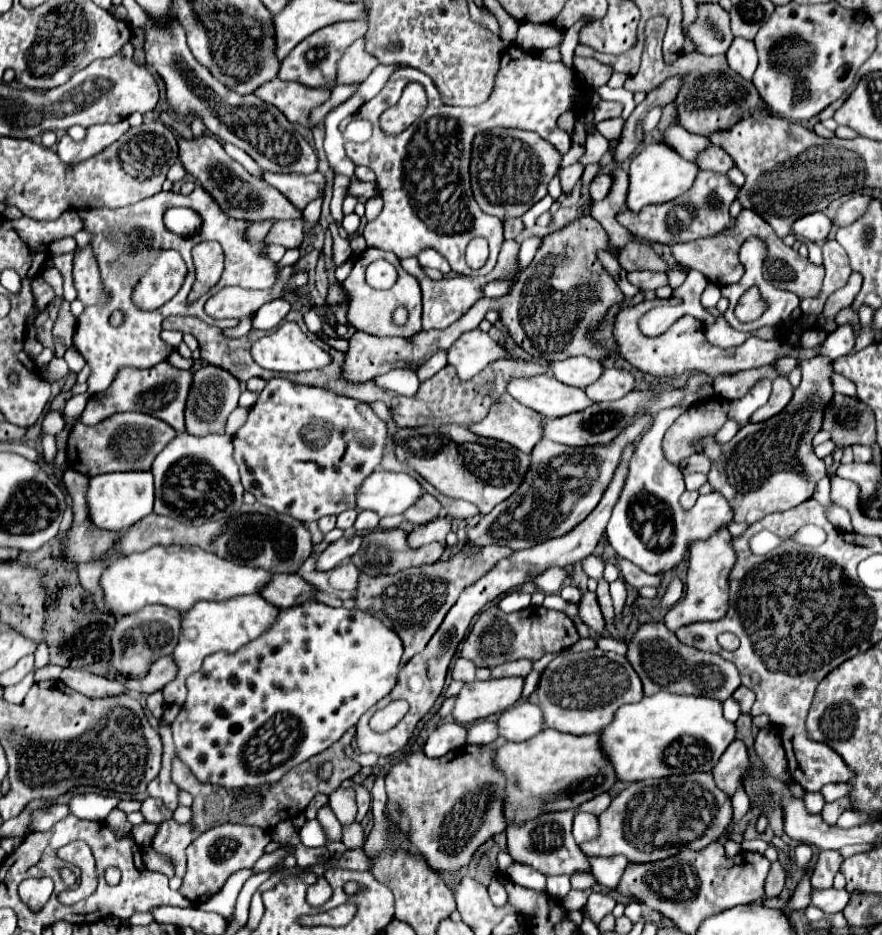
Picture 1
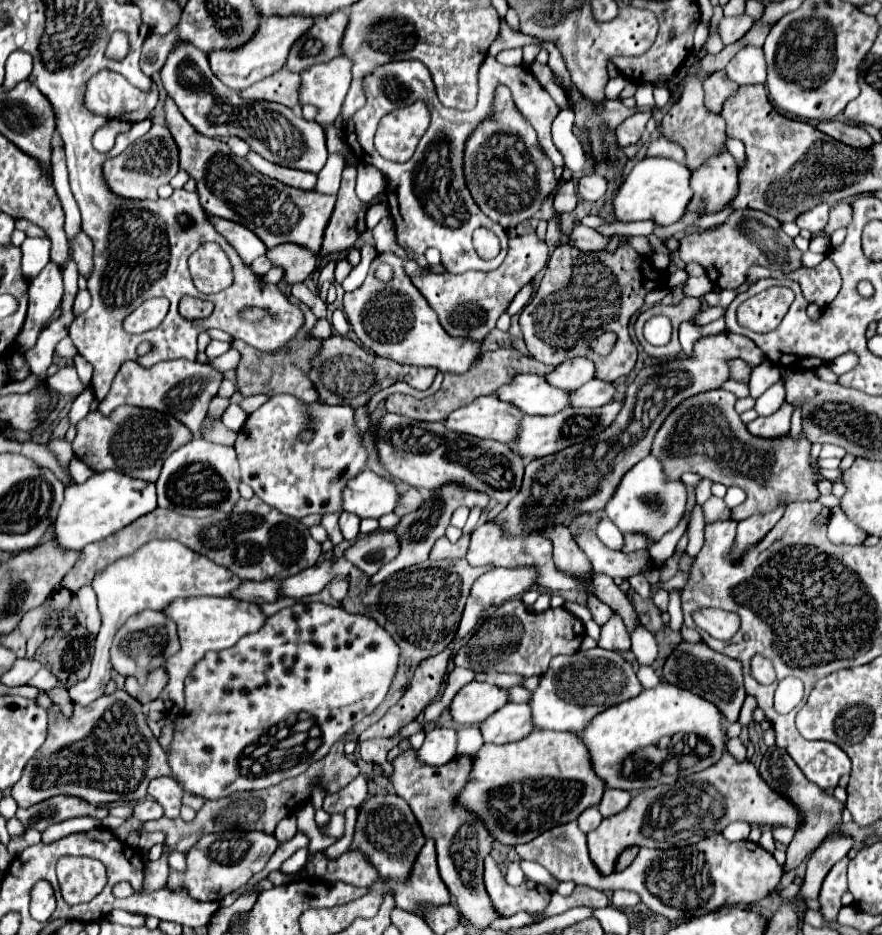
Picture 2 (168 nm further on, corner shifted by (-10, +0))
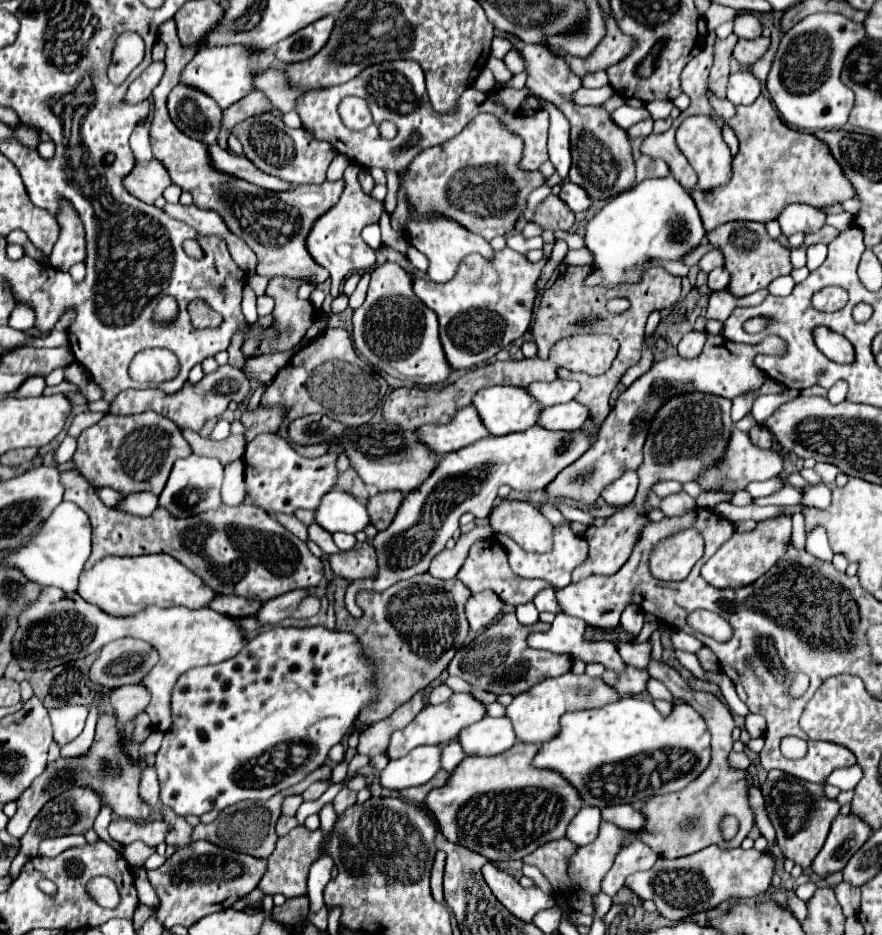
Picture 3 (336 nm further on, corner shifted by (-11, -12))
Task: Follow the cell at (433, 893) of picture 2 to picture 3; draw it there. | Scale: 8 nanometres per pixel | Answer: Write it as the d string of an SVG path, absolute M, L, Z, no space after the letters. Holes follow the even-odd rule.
M438 851L436 859L434 859L434 867L432 867L432 895L436 901L444 901L442 895L442 877L444 877L444 861L446 861L446 853Z

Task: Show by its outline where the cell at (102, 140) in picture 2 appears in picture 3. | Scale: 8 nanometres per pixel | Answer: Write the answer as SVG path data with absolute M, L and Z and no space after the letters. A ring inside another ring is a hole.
M138 125L130 135L130 147L135 156L136 163L145 165L152 159L152 148L150 145L150 135L146 125Z

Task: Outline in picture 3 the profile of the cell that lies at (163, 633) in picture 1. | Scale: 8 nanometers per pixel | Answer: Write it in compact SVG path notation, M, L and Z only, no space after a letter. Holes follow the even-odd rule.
M116 639L102 647L90 665L90 681L100 689L116 689L128 683L140 683L154 667L158 653L140 639Z

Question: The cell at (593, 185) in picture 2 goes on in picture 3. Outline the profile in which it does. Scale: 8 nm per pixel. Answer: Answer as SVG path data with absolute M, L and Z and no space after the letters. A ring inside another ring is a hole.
M564 181L560 187L560 195L558 195L574 213L584 213L588 211L592 199L586 195L586 191L570 181Z

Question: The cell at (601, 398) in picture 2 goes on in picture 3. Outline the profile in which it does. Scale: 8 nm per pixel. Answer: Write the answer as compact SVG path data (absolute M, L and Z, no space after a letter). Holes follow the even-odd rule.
M570 401L540 409L536 425L548 431L576 431L578 427L582 427L586 417L588 417L586 407L576 401Z

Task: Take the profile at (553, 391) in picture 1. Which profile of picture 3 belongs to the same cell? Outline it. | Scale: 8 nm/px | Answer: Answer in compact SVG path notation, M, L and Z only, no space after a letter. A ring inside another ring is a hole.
M512 385L486 387L474 395L472 405L490 435L526 431L536 425L540 411L540 405L534 403L534 397L526 389Z

